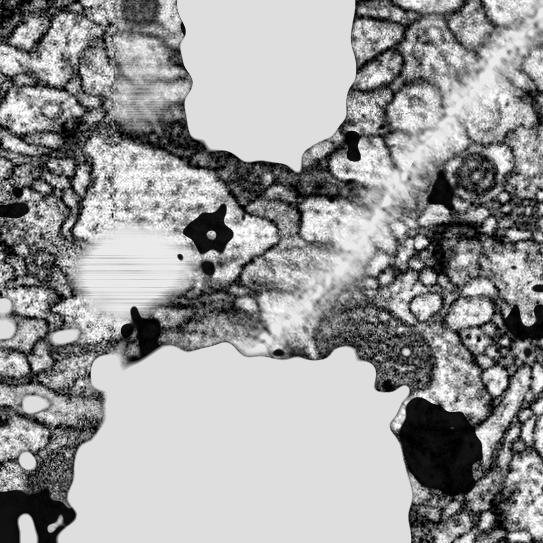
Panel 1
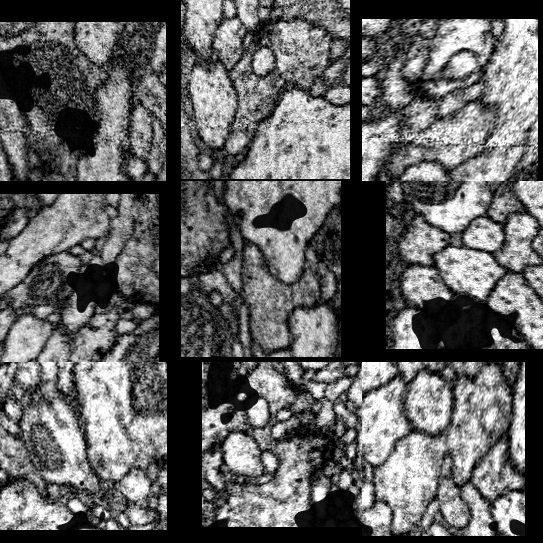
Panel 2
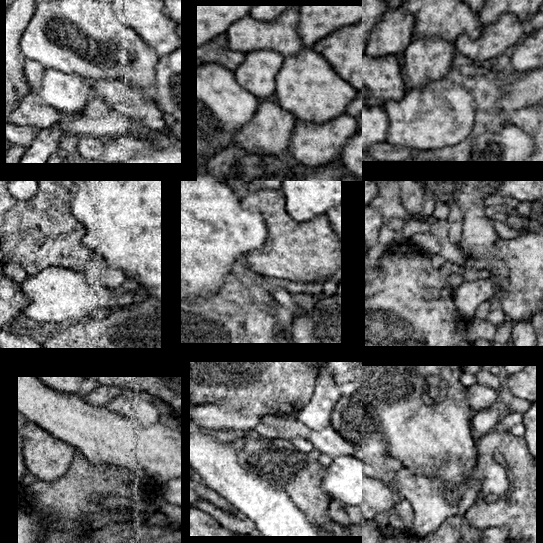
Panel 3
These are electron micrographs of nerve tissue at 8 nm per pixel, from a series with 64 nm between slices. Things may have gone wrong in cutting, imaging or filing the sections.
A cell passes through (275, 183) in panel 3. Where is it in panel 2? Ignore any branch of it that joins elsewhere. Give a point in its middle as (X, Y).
(327, 284)

